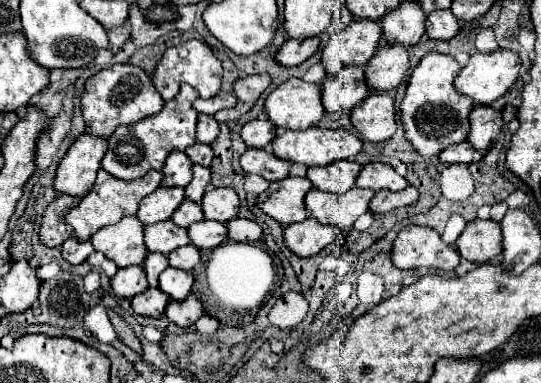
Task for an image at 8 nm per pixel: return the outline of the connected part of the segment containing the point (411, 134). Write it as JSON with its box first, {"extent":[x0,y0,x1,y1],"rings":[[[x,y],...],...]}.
{"extent":[400,52,474,158],"rings":[[[430,52],[412,70],[412,76],[408,80],[406,96],[400,104],[402,124],[406,138],[426,158],[438,156],[450,144],[464,142],[470,132],[468,114],[474,108],[474,102],[454,88],[454,78],[458,76],[458,72],[460,64],[452,56]]]}

